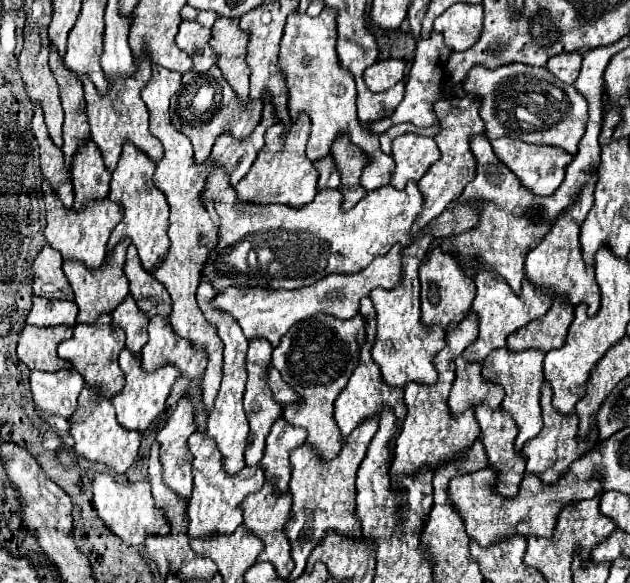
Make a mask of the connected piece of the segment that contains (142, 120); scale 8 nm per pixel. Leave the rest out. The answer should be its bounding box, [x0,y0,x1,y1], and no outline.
[84,59,164,173]

